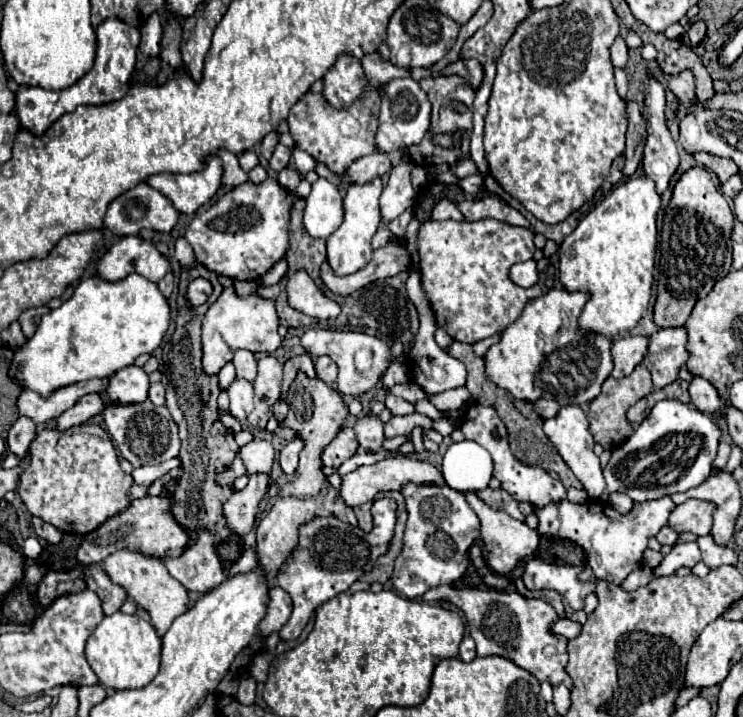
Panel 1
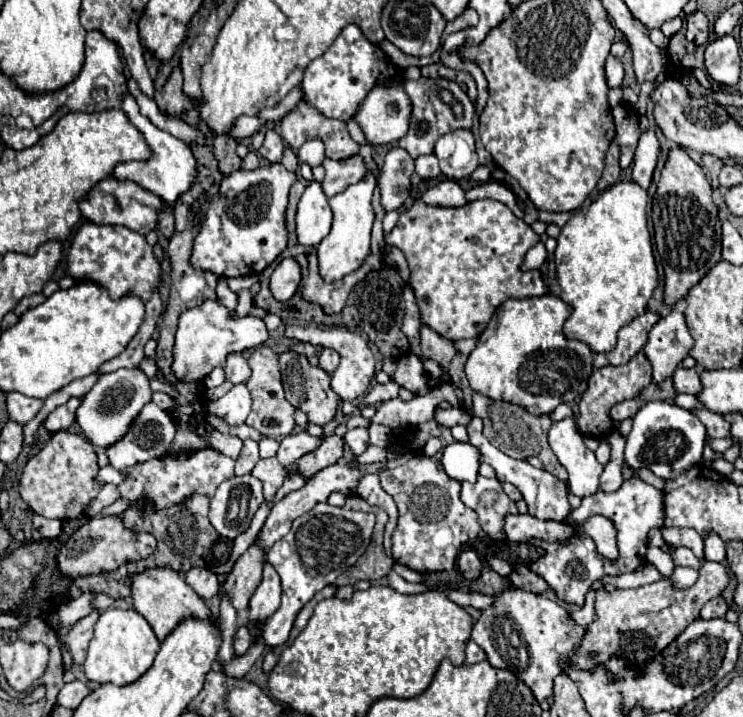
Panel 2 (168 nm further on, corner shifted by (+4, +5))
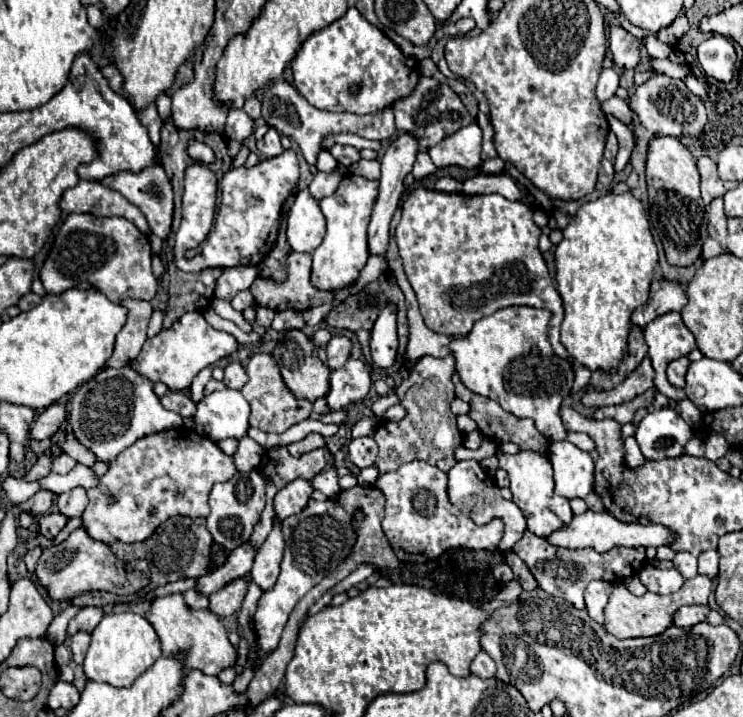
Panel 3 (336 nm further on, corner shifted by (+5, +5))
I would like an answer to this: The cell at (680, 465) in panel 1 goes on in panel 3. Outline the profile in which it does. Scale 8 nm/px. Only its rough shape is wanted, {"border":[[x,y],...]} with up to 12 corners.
{"border":[[656,409],[638,423],[644,457],[684,453],[692,427],[676,409]]}

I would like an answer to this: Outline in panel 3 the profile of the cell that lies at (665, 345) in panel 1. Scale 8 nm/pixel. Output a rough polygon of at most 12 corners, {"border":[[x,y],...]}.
{"border":[[680,313],[646,325],[656,389],[676,401],[684,391],[666,379],[666,365],[696,349]]}

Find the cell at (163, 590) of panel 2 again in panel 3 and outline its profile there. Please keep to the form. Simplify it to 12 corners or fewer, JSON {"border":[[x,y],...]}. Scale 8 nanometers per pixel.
{"border":[[180,593],[148,611],[162,655],[218,675],[238,659],[220,619]]}

